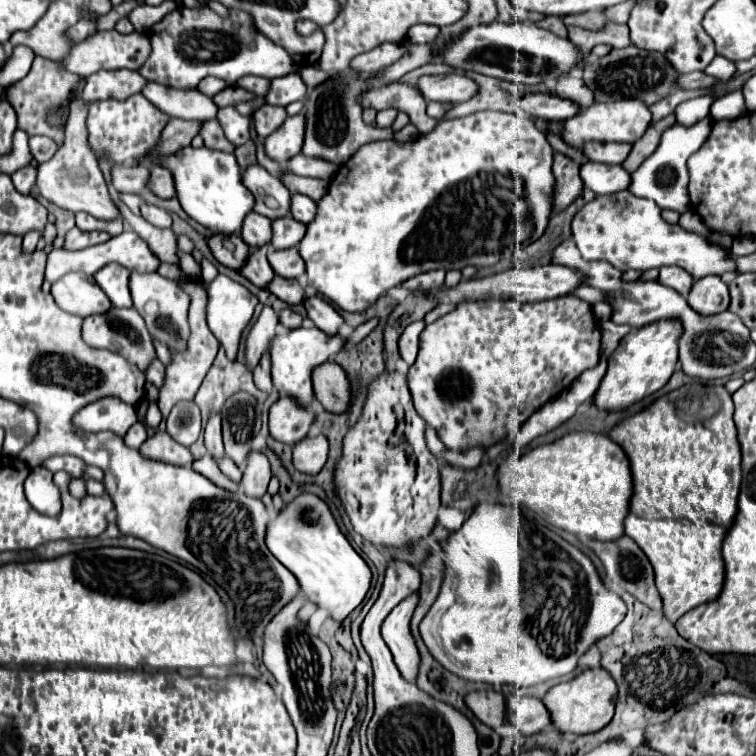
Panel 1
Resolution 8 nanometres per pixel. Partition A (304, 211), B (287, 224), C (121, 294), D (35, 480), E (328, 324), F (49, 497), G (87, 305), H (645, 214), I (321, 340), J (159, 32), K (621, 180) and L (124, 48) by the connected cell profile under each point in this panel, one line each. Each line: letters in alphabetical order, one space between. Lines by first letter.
A
B
C
D F
E
G
H
I
J
K
L

